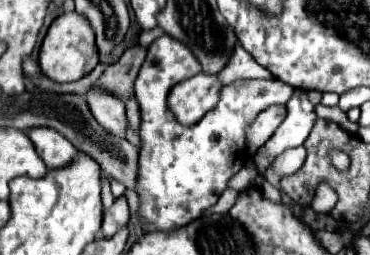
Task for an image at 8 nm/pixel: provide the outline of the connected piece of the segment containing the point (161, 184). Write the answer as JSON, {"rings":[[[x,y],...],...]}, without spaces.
{"rings":[[[167,34],[149,46],[147,60],[151,60],[151,64],[141,68],[139,78],[135,80],[135,98],[141,106],[141,154],[135,192],[139,196],[139,214],[143,218],[145,234],[187,226],[209,210],[227,190],[231,176],[237,174],[247,160],[247,122],[273,104],[287,104],[293,96],[293,86],[287,86],[277,78],[235,80],[229,86],[223,86],[219,104],[195,126],[181,126],[167,110],[165,100],[173,84],[199,72],[199,62],[191,58],[187,46],[179,46],[179,42],[167,38]]]}

